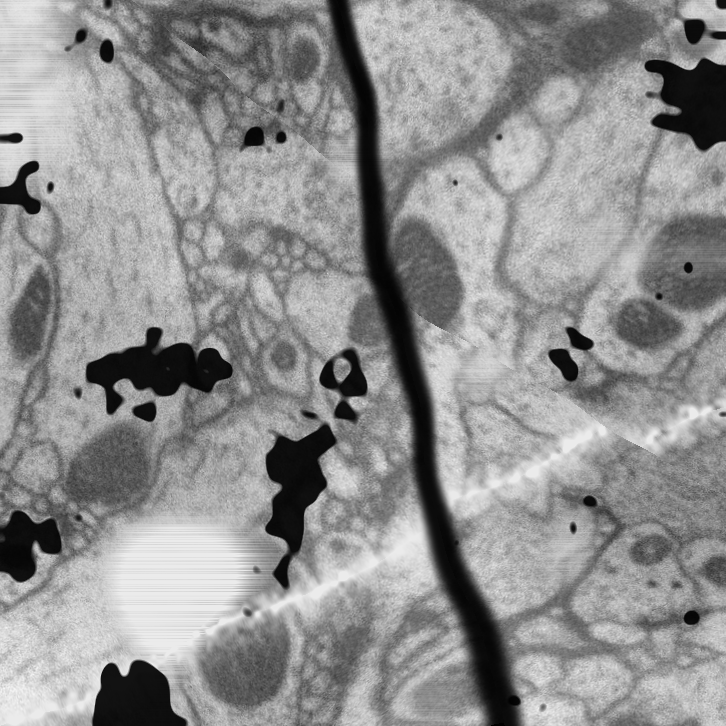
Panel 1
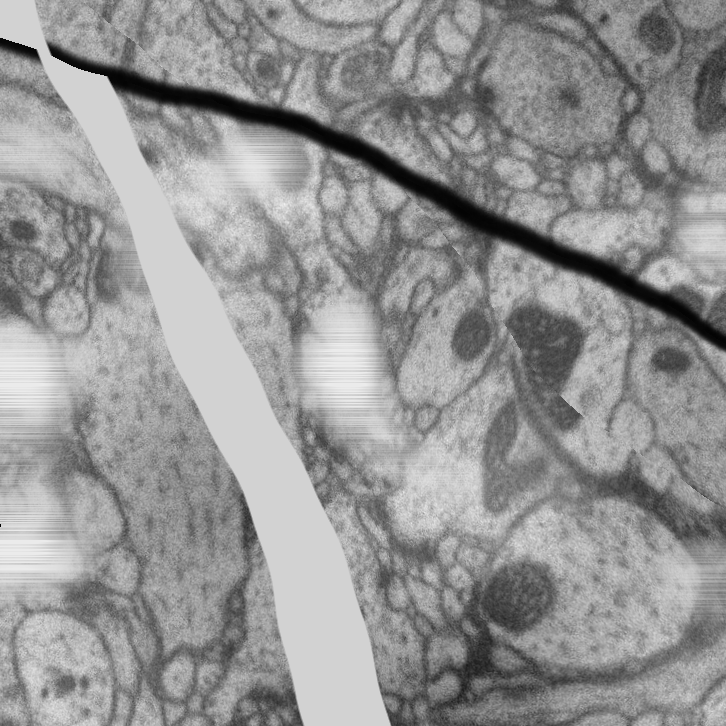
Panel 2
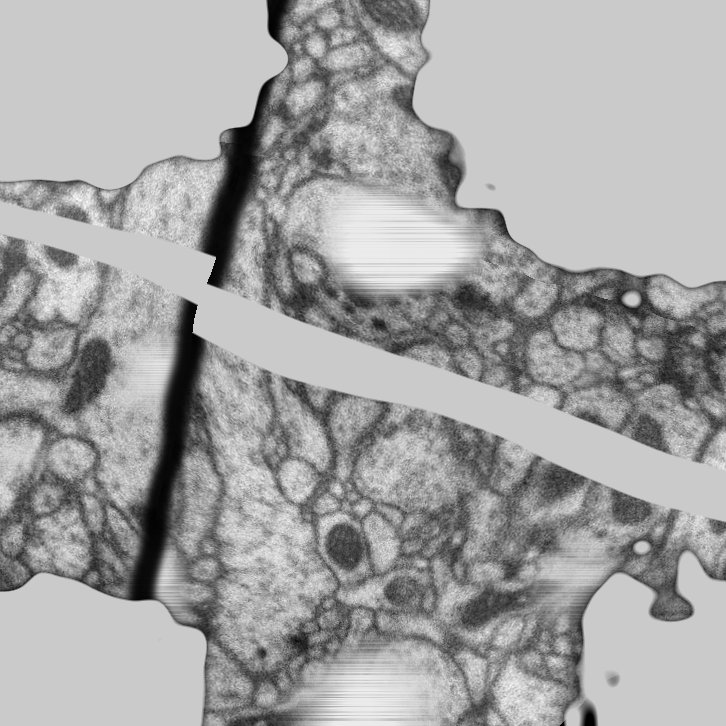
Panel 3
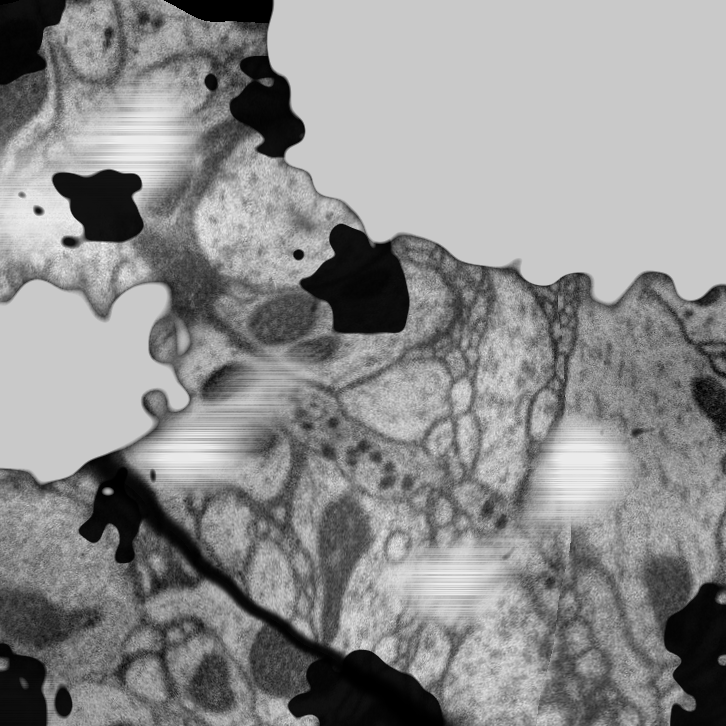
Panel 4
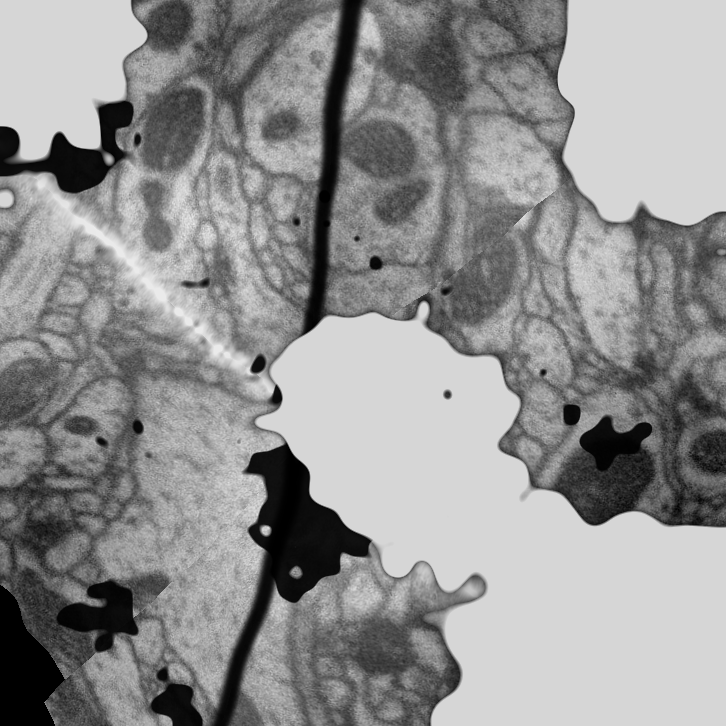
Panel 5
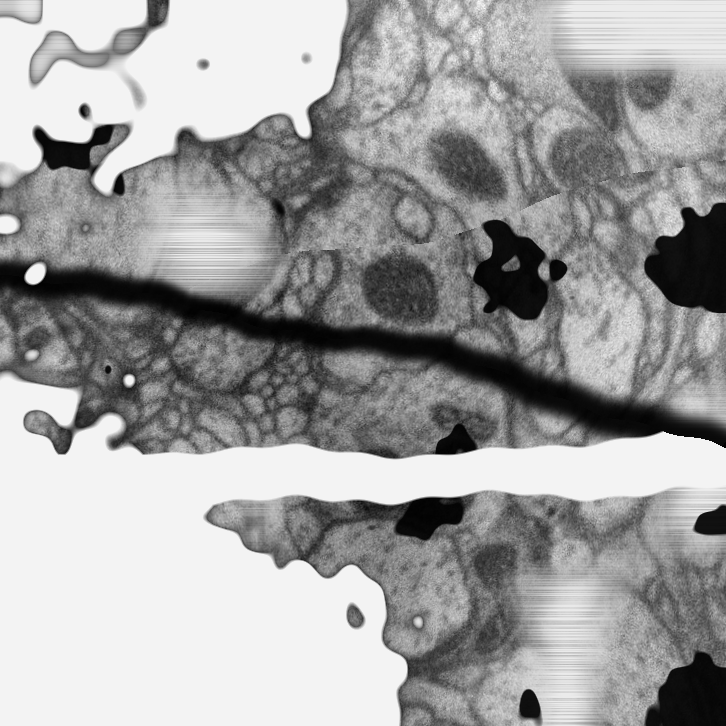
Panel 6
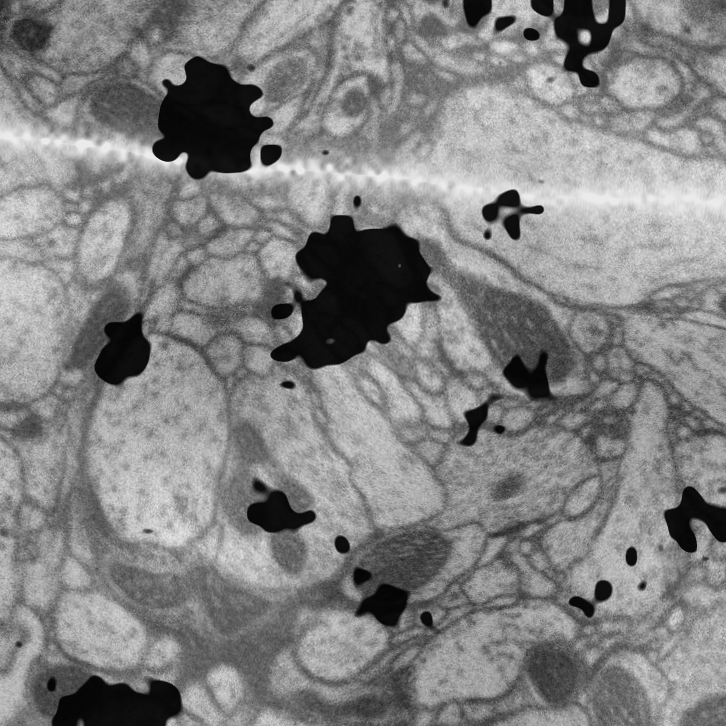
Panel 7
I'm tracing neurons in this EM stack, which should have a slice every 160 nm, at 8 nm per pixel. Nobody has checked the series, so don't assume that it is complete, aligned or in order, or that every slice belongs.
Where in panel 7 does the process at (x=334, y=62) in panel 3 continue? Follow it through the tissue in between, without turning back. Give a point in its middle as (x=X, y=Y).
(x=225, y=351)

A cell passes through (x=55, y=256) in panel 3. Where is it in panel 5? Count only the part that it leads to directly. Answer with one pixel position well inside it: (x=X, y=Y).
(x=81, y=437)

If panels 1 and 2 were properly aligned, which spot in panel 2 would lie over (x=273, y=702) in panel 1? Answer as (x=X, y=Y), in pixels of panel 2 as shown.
(x=215, y=67)

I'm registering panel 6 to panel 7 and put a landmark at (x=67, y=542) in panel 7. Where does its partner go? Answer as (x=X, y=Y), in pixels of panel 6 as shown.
(x=453, y=692)

